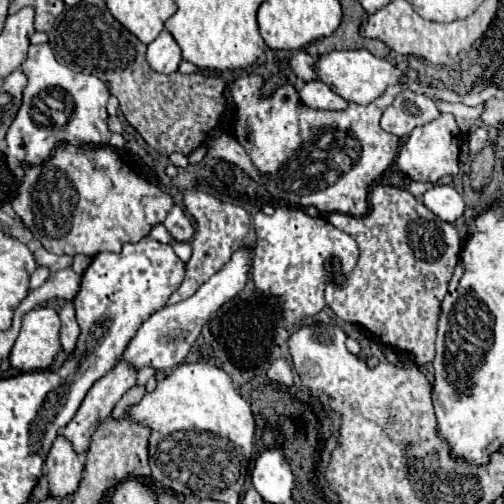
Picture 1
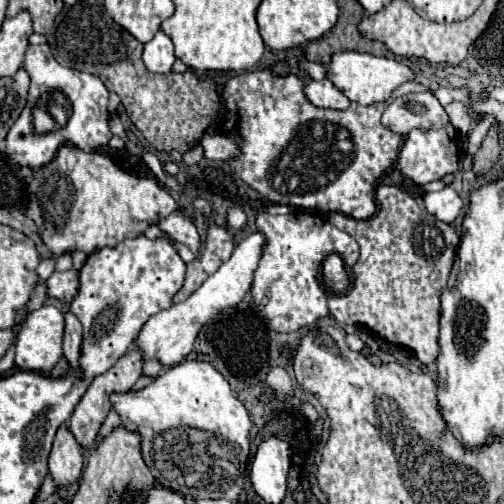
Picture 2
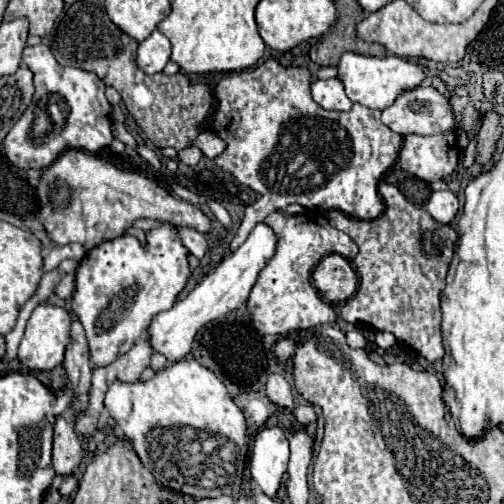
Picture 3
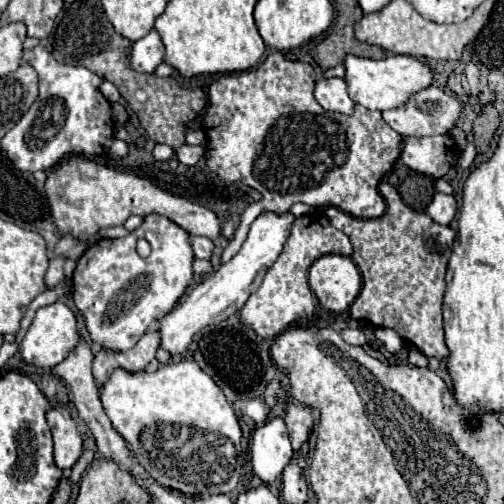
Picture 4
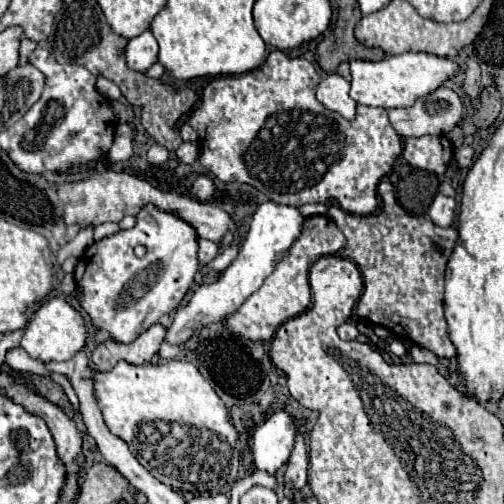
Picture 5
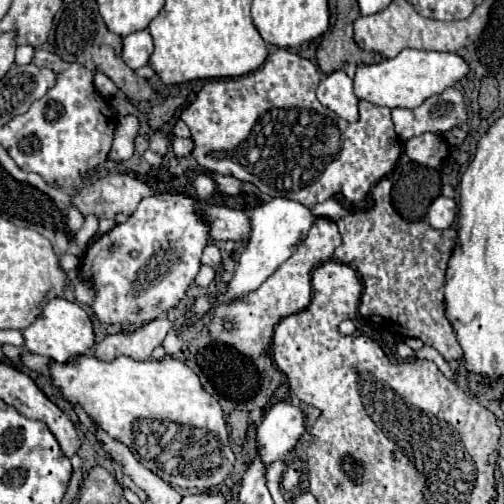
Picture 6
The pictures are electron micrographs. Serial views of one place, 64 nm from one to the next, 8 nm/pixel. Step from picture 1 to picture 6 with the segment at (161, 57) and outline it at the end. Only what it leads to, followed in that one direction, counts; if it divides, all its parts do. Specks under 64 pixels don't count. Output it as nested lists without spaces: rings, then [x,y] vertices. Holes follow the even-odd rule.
[[[140,30],[124,38],[124,62],[132,70],[146,66],[152,52],[154,52],[154,44],[152,44],[152,36],[148,30]]]

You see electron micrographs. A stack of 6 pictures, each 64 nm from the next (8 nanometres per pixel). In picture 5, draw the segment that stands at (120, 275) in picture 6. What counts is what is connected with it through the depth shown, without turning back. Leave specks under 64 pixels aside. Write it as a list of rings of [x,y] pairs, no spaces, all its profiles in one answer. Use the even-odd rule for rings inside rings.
[[[148,204],[138,212],[134,228],[120,230],[86,248],[74,270],[74,280],[78,302],[90,314],[94,328],[108,332],[110,340],[130,344],[162,316],[176,310],[198,272],[196,240],[192,226]],[[138,244],[148,248],[144,258],[134,256]]]

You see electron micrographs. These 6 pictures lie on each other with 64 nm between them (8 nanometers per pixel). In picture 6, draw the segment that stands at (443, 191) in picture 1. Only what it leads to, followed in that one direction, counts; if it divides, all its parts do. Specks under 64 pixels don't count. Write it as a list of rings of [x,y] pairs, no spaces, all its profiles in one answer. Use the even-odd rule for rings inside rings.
[[[438,196],[432,206],[428,208],[428,222],[434,226],[434,228],[450,228],[452,222],[456,218],[456,202],[452,198],[446,198],[446,196]]]

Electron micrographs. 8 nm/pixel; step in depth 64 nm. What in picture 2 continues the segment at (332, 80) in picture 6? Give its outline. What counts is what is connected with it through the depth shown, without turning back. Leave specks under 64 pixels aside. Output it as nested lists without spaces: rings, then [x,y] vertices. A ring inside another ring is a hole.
[[[320,80],[320,82],[308,82],[304,88],[306,98],[318,106],[318,108],[334,108],[334,110],[346,110],[350,106],[350,100],[332,86],[330,80]]]

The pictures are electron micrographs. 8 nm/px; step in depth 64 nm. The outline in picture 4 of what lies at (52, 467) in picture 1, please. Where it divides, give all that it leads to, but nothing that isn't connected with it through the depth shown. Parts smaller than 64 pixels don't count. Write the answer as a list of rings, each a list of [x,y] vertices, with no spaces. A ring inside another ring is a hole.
[[[58,408],[48,410],[46,420],[48,420],[52,436],[54,436],[54,462],[56,462],[56,466],[62,470],[72,468],[82,454],[82,436],[76,430],[74,420]]]

